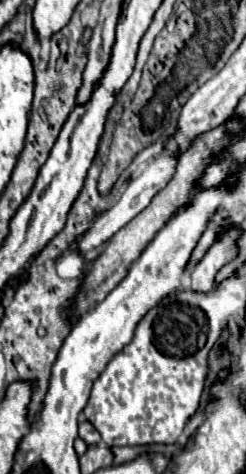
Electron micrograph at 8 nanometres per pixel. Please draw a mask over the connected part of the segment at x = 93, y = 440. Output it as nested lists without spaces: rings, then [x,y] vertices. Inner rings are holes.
[[[82,421],[82,423],[80,423],[80,437],[82,437],[88,445],[98,445],[98,443],[100,443],[100,433],[98,433],[88,421]]]

